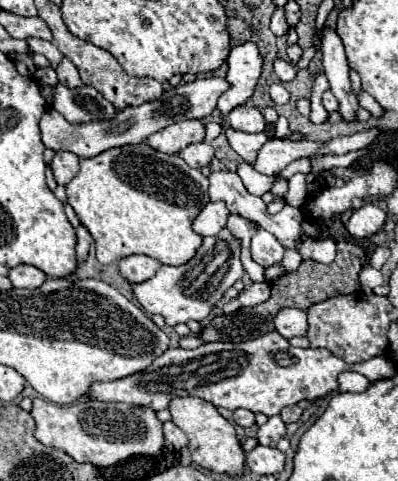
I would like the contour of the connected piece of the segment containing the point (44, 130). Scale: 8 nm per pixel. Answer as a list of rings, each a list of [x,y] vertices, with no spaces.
[[[225,78],[195,80],[191,84],[181,84],[181,86],[175,86],[167,92],[163,92],[163,96],[153,102],[145,102],[141,106],[127,106],[127,108],[119,110],[111,120],[85,122],[85,124],[71,124],[59,112],[49,108],[41,118],[41,140],[43,140],[45,148],[51,148],[53,152],[73,152],[79,158],[93,158],[111,148],[119,148],[125,144],[141,144],[151,134],[167,128],[179,120],[211,116],[211,112],[217,108],[219,96],[225,90],[227,90]]]

